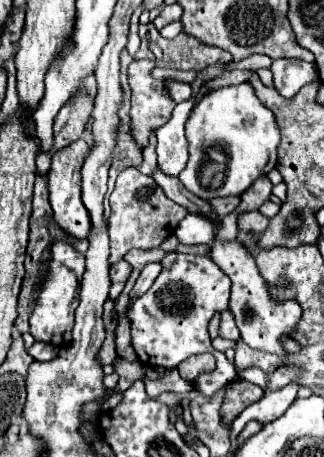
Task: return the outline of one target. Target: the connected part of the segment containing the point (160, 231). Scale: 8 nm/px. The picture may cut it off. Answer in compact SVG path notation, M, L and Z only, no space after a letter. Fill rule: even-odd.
M126 168L118 174L116 188L110 196L110 208L112 208L112 214L110 214L110 220L108 220L108 226L112 224L112 232L108 228L108 234L110 234L110 264L116 264L132 248L144 248L144 250L158 248L158 240L168 236L170 232L174 232L176 226L180 224L180 220L188 214L188 210L184 206L166 198L164 190L150 176L142 174L138 168Z

